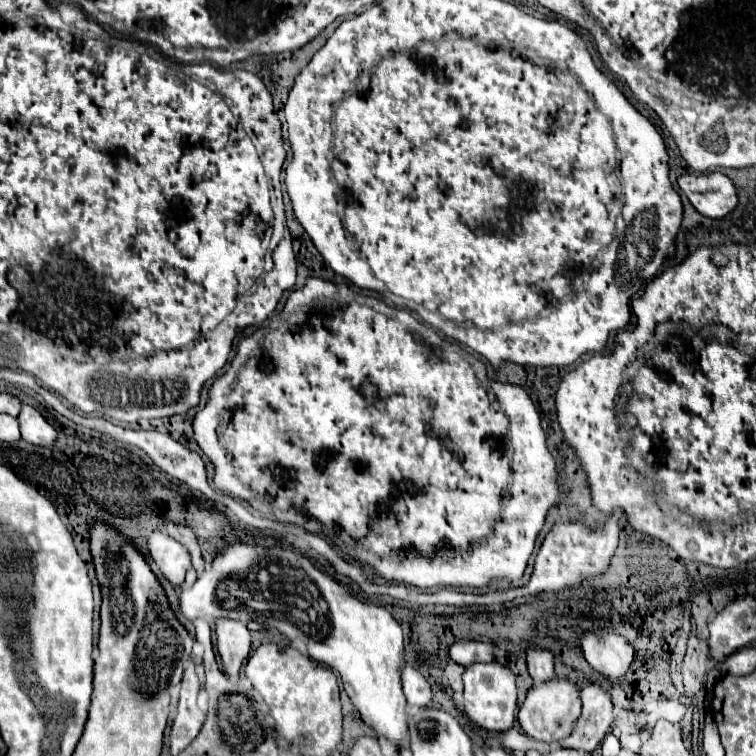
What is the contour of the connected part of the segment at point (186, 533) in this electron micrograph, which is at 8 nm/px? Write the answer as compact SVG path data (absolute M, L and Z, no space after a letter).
M166 522L164 524L164 532L172 538L176 538L178 542L182 542L188 550L190 550L190 556L192 556L192 562L194 562L194 568L200 570L200 566L204 564L202 556L200 556L200 546L196 542L196 536L192 532L192 528L188 528L186 524L176 524L176 522Z

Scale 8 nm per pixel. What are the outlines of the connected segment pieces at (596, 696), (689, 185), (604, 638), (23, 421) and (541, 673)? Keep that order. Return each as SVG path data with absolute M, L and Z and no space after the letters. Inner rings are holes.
M598 682L586 684L580 692L580 698L582 698L580 722L576 724L576 730L568 738L561 740L559 744L565 748L592 752L610 732L608 720L614 718L612 700Z
M722 172L684 174L678 178L680 190L688 196L692 206L706 218L724 218L738 204L738 194L728 176Z
M590 630L580 638L588 664L612 682L620 682L632 662L634 650L624 636L614 630Z
M24 404L20 414L18 414L18 422L20 422L20 432L22 438L30 444L38 444L38 446L52 446L56 442L58 432L42 418L42 414L32 408L30 404Z
M530 644L526 652L526 662L528 662L528 672L534 682L546 682L548 678L554 676L554 654L542 646Z

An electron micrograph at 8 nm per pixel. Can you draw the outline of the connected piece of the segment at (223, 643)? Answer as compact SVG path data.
M216 620L216 646L230 676L238 676L244 660L250 654L250 632L244 622L238 620Z

